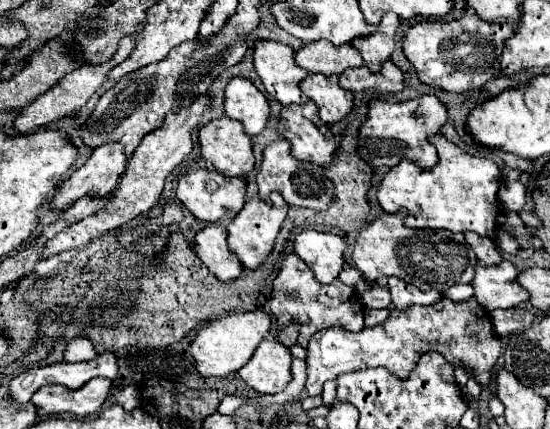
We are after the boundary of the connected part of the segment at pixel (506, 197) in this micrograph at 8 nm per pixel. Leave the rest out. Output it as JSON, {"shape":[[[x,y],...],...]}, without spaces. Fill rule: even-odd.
{"shape":[[[519,181],[503,183],[497,191],[499,203],[509,211],[520,211],[526,204],[528,188]]]}

